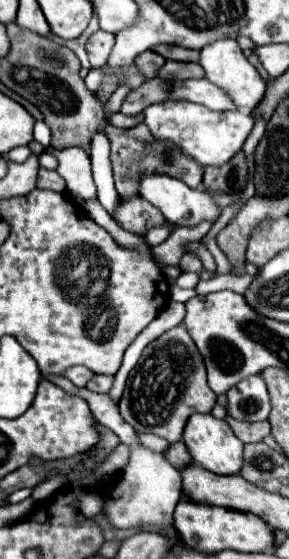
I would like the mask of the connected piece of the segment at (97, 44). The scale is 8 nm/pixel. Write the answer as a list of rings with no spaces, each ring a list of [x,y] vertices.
[[[98,30],[90,36],[90,40],[86,42],[86,54],[88,54],[92,68],[104,66],[104,62],[108,60],[108,56],[112,52],[112,46],[114,46],[114,34]]]

